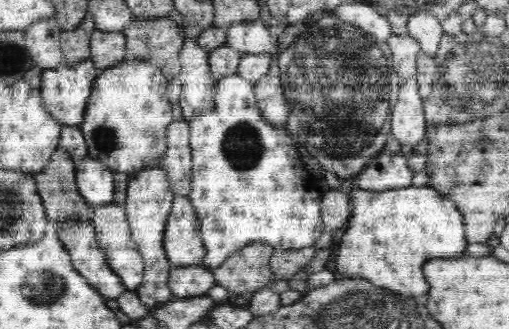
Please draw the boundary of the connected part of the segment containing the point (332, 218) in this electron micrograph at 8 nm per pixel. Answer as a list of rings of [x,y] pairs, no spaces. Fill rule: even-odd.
[[[340,189],[327,190],[321,200],[321,212],[327,232],[344,227],[351,217],[351,197]]]

